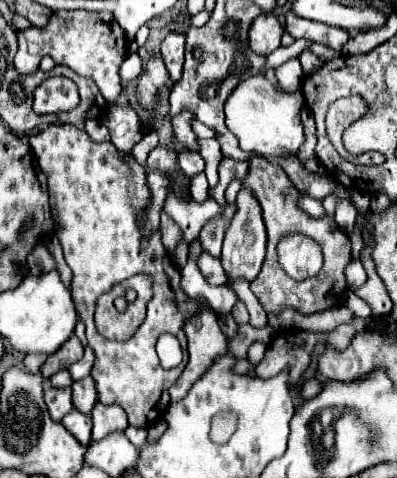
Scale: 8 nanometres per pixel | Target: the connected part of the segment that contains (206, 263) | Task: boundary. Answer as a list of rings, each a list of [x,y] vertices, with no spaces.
[[[205,252],[201,254],[199,268],[201,268],[201,274],[205,274],[207,282],[229,282],[229,276],[225,274],[221,262],[211,254],[205,254]]]

